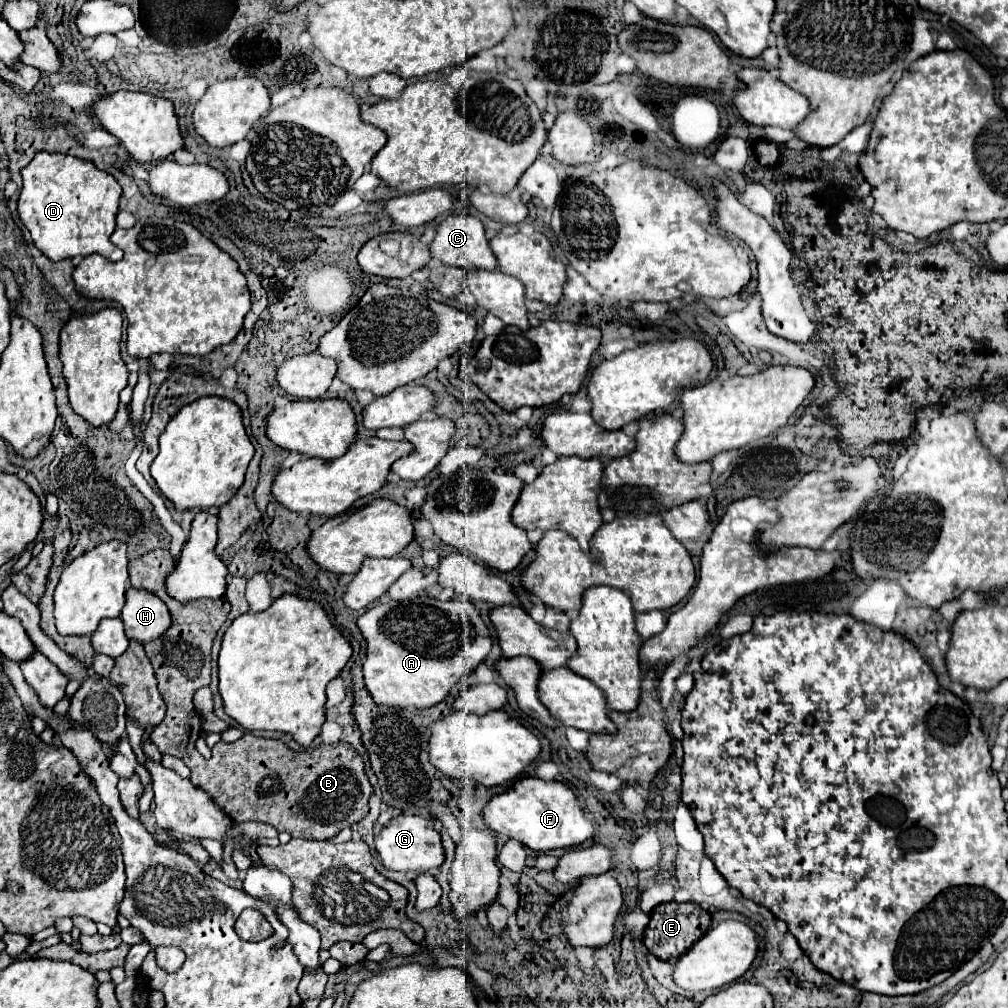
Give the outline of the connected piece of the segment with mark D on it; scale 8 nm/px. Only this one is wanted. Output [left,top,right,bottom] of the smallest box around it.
[19,152,123,262]

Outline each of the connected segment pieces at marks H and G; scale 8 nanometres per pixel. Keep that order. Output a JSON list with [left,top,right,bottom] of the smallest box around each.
[[121,588,171,644],[375,814,445,872]]

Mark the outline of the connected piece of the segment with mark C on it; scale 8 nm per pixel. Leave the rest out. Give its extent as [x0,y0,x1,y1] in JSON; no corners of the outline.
[431,214,497,270]

